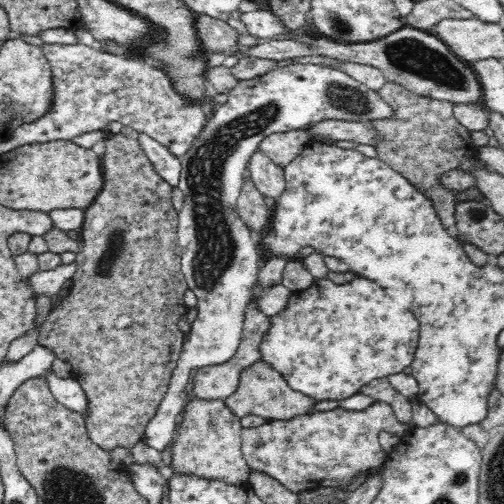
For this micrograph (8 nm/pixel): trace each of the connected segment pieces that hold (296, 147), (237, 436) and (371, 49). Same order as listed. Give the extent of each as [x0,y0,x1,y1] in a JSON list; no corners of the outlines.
[[258,129,310,169],[175,396,251,486],[237,26,483,104]]

